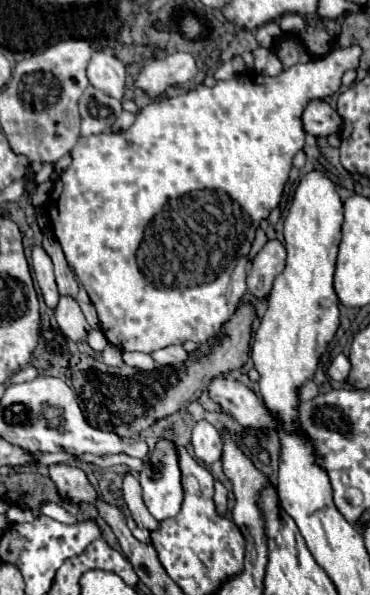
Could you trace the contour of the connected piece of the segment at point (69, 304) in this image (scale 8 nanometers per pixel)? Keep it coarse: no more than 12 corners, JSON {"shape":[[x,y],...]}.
{"shape":[[62,297],[54,315],[60,331],[72,341],[88,335],[78,303]]}

